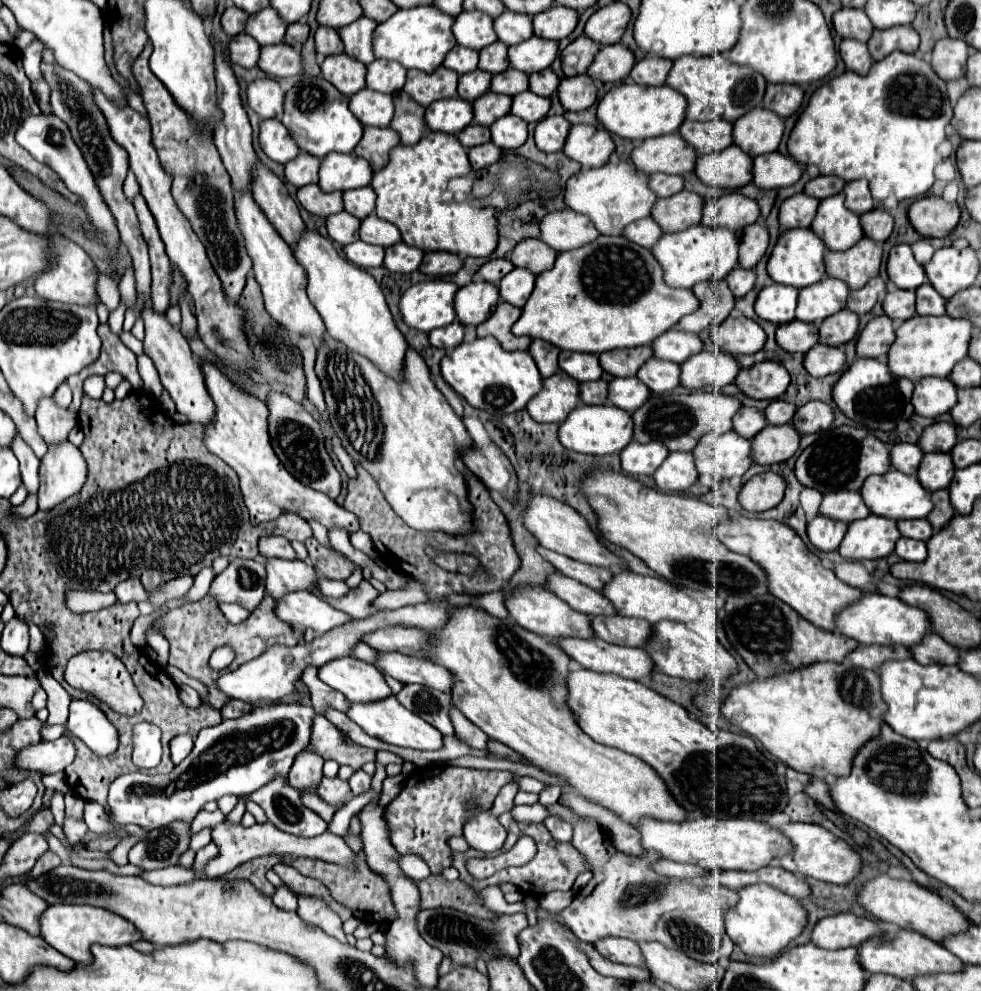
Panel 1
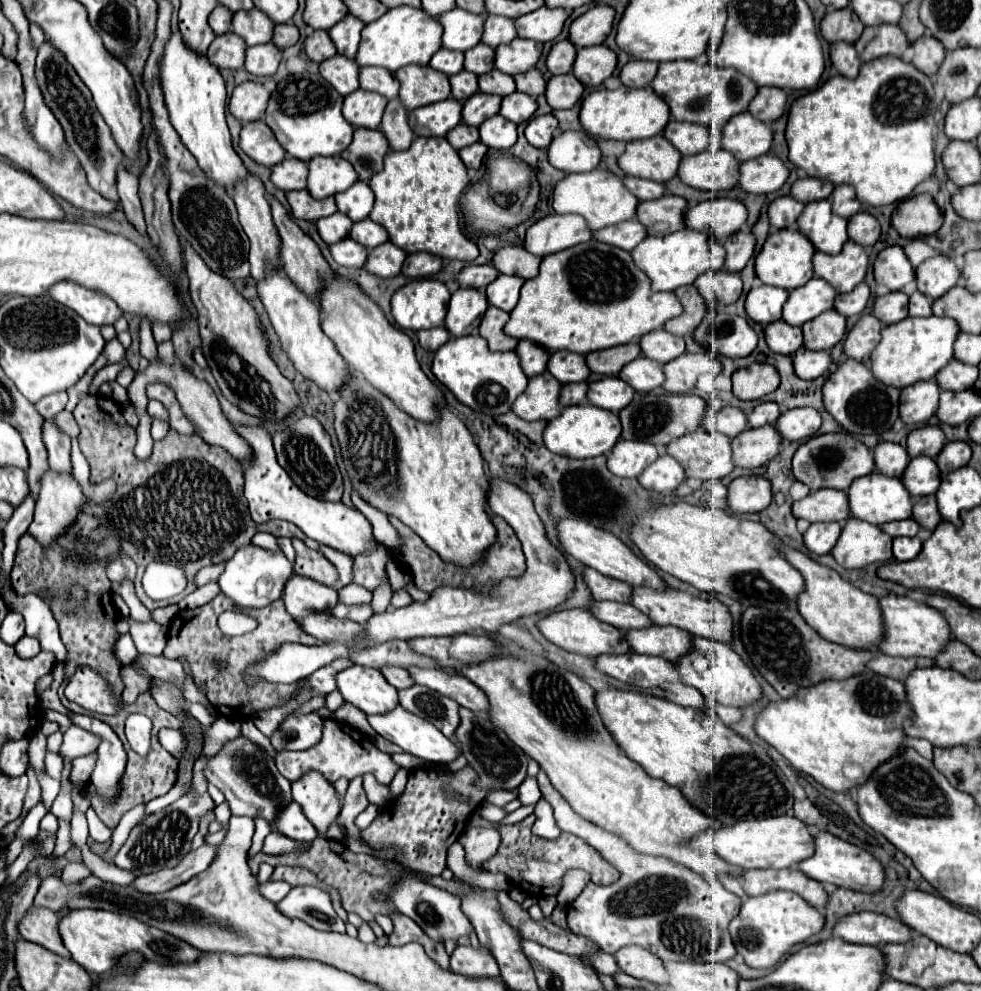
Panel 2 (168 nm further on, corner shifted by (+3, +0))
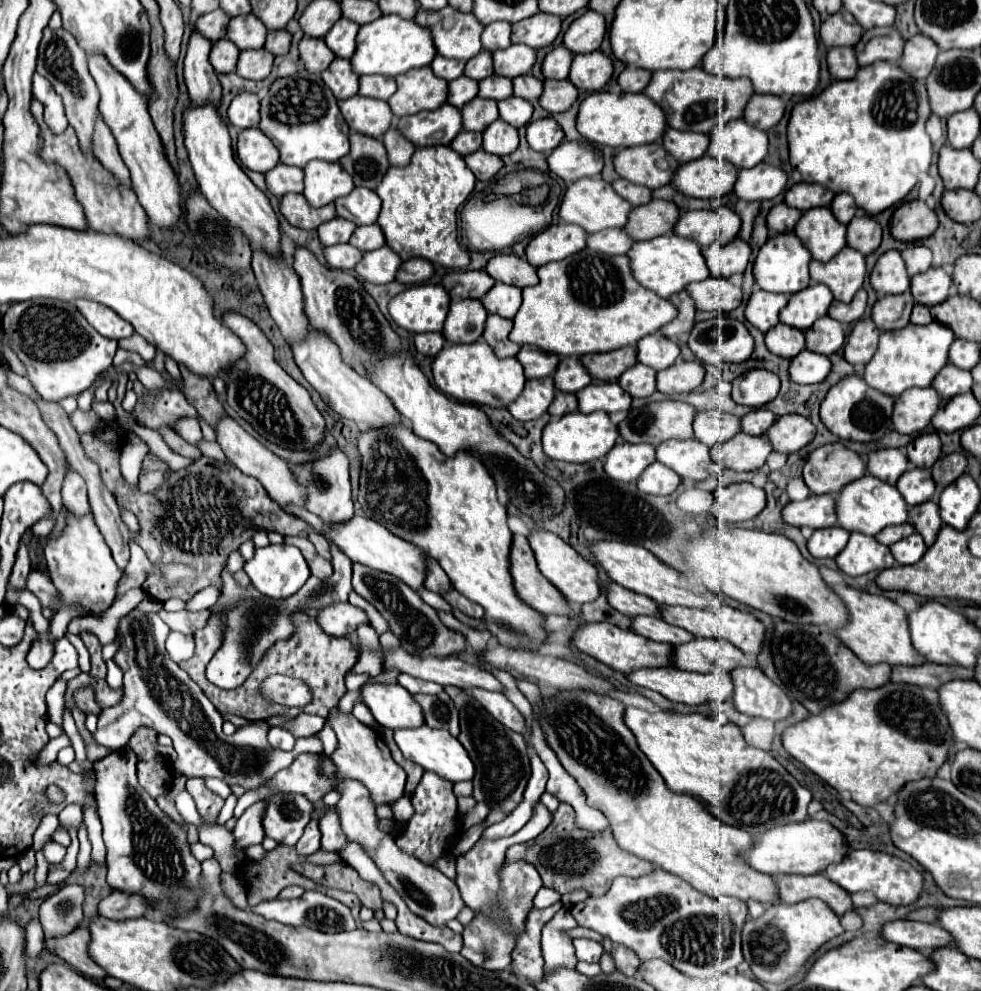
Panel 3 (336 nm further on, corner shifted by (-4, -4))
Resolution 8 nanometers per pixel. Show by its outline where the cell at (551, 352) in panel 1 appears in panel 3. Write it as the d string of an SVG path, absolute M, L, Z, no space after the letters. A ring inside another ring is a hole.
M522 346L522 350L516 356L524 368L526 378L544 378L552 376L558 366L558 356L550 352L542 352L532 346Z

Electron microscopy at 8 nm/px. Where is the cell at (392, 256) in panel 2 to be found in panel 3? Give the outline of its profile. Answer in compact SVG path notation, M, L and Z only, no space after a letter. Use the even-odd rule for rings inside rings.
M382 246L378 250L364 252L364 258L356 266L356 272L372 284L388 284L396 278L400 266L402 266L402 258L394 254L390 246Z

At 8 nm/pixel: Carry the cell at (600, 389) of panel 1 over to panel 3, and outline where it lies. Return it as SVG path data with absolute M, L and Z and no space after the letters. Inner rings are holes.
M556 392L554 402L552 402L552 406L550 406L548 412L554 414L554 416L564 416L564 414L574 412L574 410L578 410L578 400L576 400L576 396L574 396L574 394Z

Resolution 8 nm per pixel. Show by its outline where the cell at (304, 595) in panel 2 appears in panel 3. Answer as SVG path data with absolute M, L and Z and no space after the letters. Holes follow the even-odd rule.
M342 602L342 604L330 604L326 608L320 608L316 614L316 622L326 634L340 638L340 636L352 634L356 626L368 622L368 618L360 608L354 608L348 602Z

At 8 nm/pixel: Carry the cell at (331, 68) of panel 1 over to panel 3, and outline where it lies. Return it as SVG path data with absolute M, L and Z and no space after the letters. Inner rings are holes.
M334 58L334 62L322 72L322 80L338 100L346 100L358 94L358 74L344 58Z

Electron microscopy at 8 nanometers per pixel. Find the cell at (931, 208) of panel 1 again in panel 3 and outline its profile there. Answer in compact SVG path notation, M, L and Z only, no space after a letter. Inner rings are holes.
M922 200L904 202L890 220L890 232L900 242L914 242L928 238L938 228L936 210Z

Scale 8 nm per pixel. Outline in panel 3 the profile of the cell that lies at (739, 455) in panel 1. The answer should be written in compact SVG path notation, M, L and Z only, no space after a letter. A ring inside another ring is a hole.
M694 438L690 440L666 440L656 446L656 458L672 468L684 480L706 480L722 468L714 462L710 448Z

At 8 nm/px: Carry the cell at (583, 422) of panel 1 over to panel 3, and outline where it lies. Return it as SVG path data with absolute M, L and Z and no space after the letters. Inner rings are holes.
M576 410L558 420L550 420L548 426L544 428L542 444L544 444L544 452L554 460L584 464L590 460L604 458L610 452L610 448L614 448L618 436L620 436L618 426L610 420L610 416L606 412L584 414L584 412Z

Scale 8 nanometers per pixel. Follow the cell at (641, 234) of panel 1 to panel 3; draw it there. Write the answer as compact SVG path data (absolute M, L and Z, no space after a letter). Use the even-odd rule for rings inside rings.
M610 228L590 234L586 244L588 248L594 248L604 254L626 254L632 248L634 240L630 240L630 236L626 236L626 232L622 232L620 228Z

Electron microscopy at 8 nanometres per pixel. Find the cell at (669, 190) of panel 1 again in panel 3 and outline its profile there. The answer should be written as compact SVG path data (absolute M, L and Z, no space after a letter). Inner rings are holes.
M618 178L616 182L612 182L612 186L622 198L632 202L634 206L642 206L642 204L648 204L652 200L652 190L650 188L640 186L640 184L632 184L624 178Z

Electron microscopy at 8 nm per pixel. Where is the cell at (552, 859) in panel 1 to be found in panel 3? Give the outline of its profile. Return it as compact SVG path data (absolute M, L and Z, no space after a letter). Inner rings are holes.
M560 804L560 808L552 814L550 826L534 840L524 842L524 844L514 844L506 852L506 862L518 862L526 860L532 864L544 886L552 888L560 894L566 894L576 888L588 890L592 896L602 896L608 892L610 884L618 876L630 876L638 878L654 870L654 864L622 850L614 838L612 832L604 834L590 834L586 830L580 830L574 826L574 810L568 804Z

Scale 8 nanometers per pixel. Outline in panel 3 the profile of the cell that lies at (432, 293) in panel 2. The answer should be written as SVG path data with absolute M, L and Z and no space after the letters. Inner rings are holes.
M418 284L394 296L388 310L392 320L408 332L440 332L450 310L450 296L440 284Z

